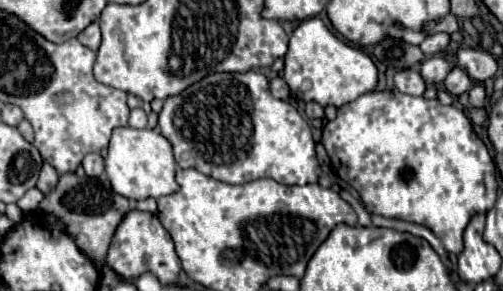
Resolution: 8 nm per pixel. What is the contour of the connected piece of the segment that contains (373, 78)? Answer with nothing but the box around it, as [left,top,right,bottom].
[283,17,379,109]

